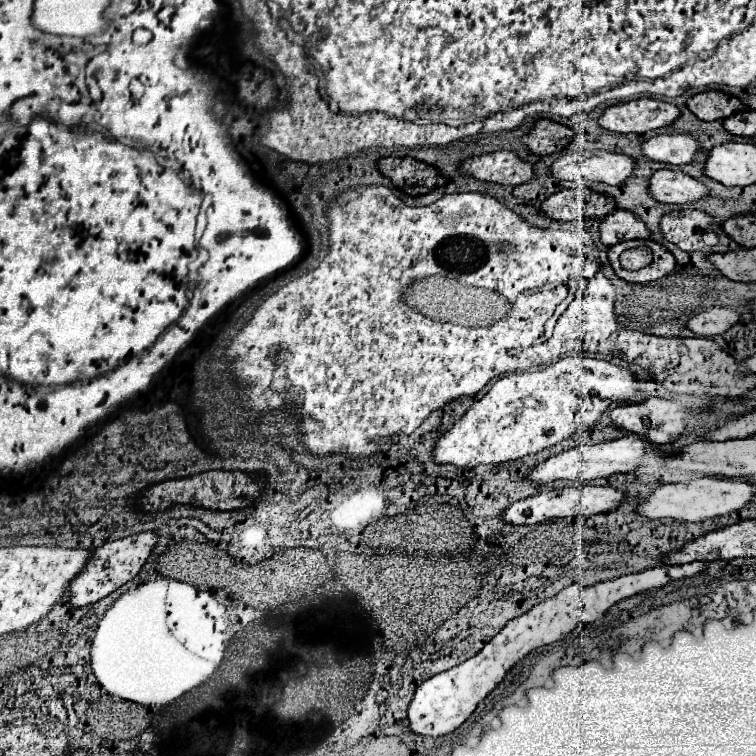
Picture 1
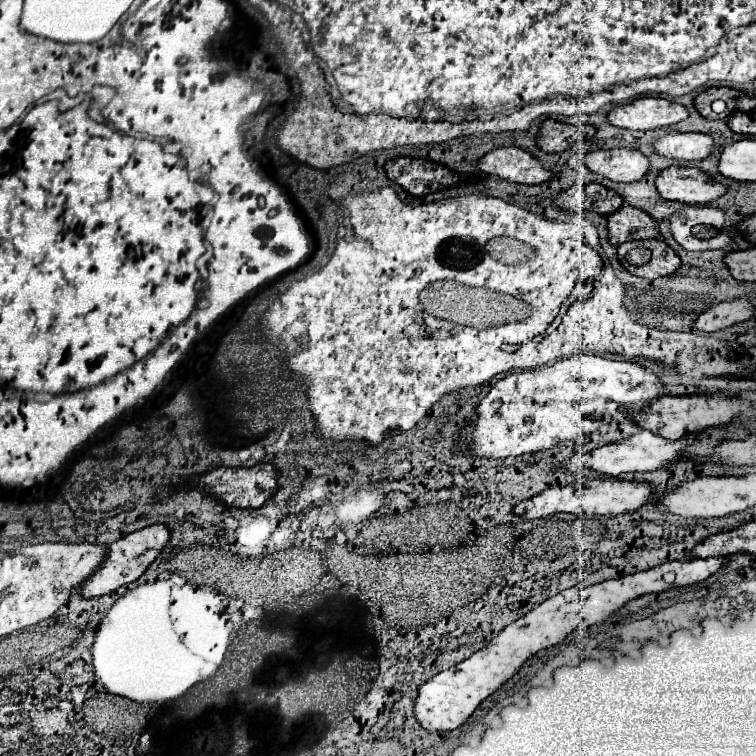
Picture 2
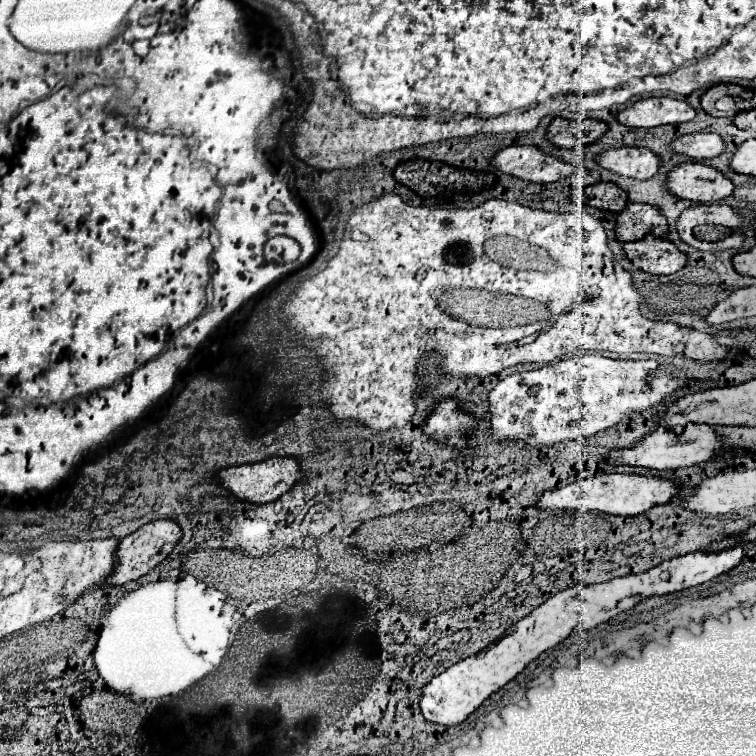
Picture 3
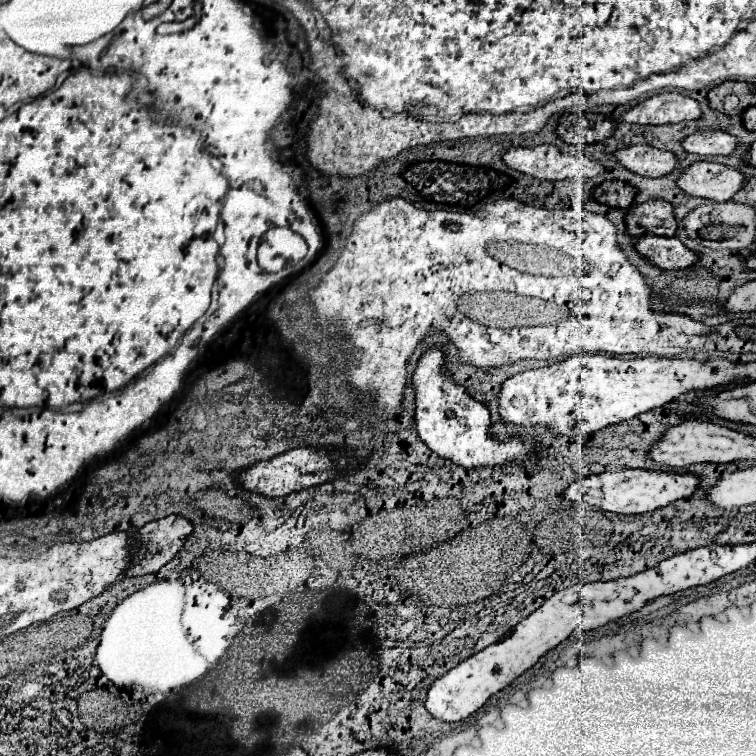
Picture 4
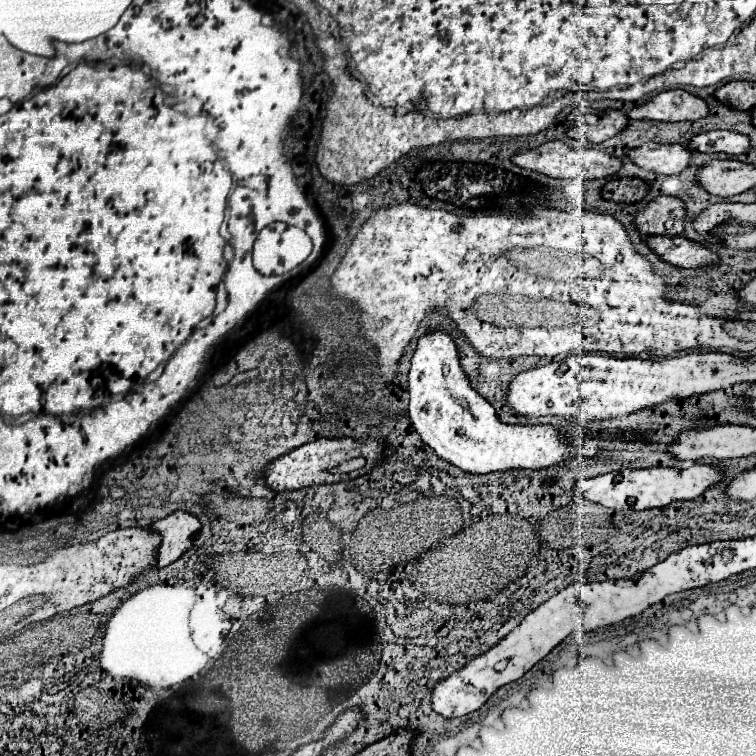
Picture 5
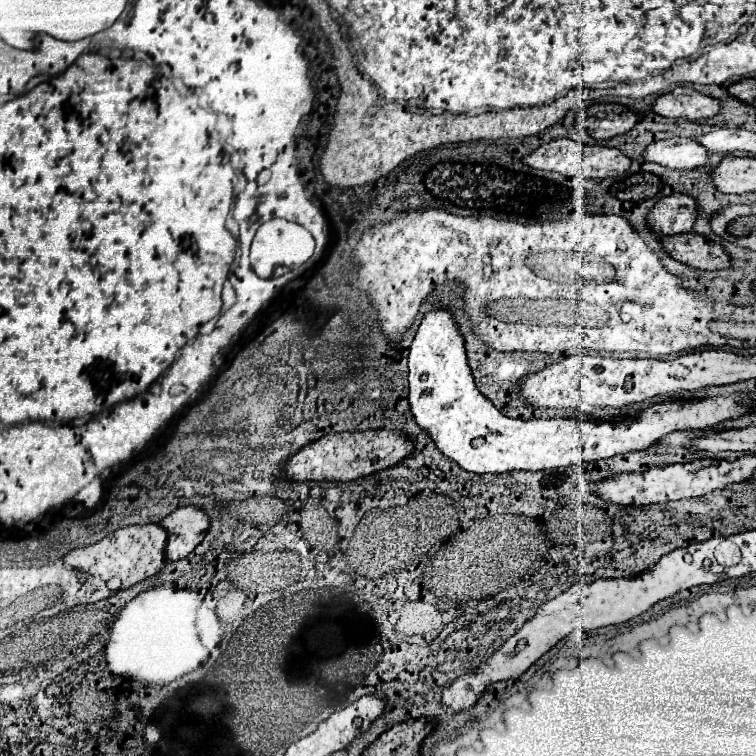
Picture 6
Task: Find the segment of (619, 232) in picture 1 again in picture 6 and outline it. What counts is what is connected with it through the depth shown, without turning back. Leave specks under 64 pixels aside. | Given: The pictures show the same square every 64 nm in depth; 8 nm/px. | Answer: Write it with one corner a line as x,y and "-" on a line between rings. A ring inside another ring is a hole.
688,194
664,196
648,214
648,224
656,234
690,232
698,220
698,200

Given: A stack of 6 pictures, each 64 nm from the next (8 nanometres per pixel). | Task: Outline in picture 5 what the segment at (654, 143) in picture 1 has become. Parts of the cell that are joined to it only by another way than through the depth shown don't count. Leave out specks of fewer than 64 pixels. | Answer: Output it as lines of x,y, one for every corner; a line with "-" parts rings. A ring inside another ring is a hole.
710,130
690,140
690,148
698,152
726,152
742,154
750,150
750,138
732,130

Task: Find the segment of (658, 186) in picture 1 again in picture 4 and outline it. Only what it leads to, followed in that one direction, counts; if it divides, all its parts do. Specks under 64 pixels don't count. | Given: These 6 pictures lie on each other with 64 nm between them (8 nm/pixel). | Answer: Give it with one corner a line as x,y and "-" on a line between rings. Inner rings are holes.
696,162
678,178
678,186
690,196
728,202
748,182
748,176
736,168
716,162

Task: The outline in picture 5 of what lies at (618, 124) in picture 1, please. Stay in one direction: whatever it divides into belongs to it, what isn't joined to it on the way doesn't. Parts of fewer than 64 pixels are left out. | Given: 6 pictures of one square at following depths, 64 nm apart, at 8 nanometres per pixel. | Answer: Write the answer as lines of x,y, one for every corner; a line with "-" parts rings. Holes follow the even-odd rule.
676,88
676,90
666,90
666,92
656,94
646,104
634,108
628,116
664,120
664,122
700,120
708,116
708,104
700,96
694,96
682,88

